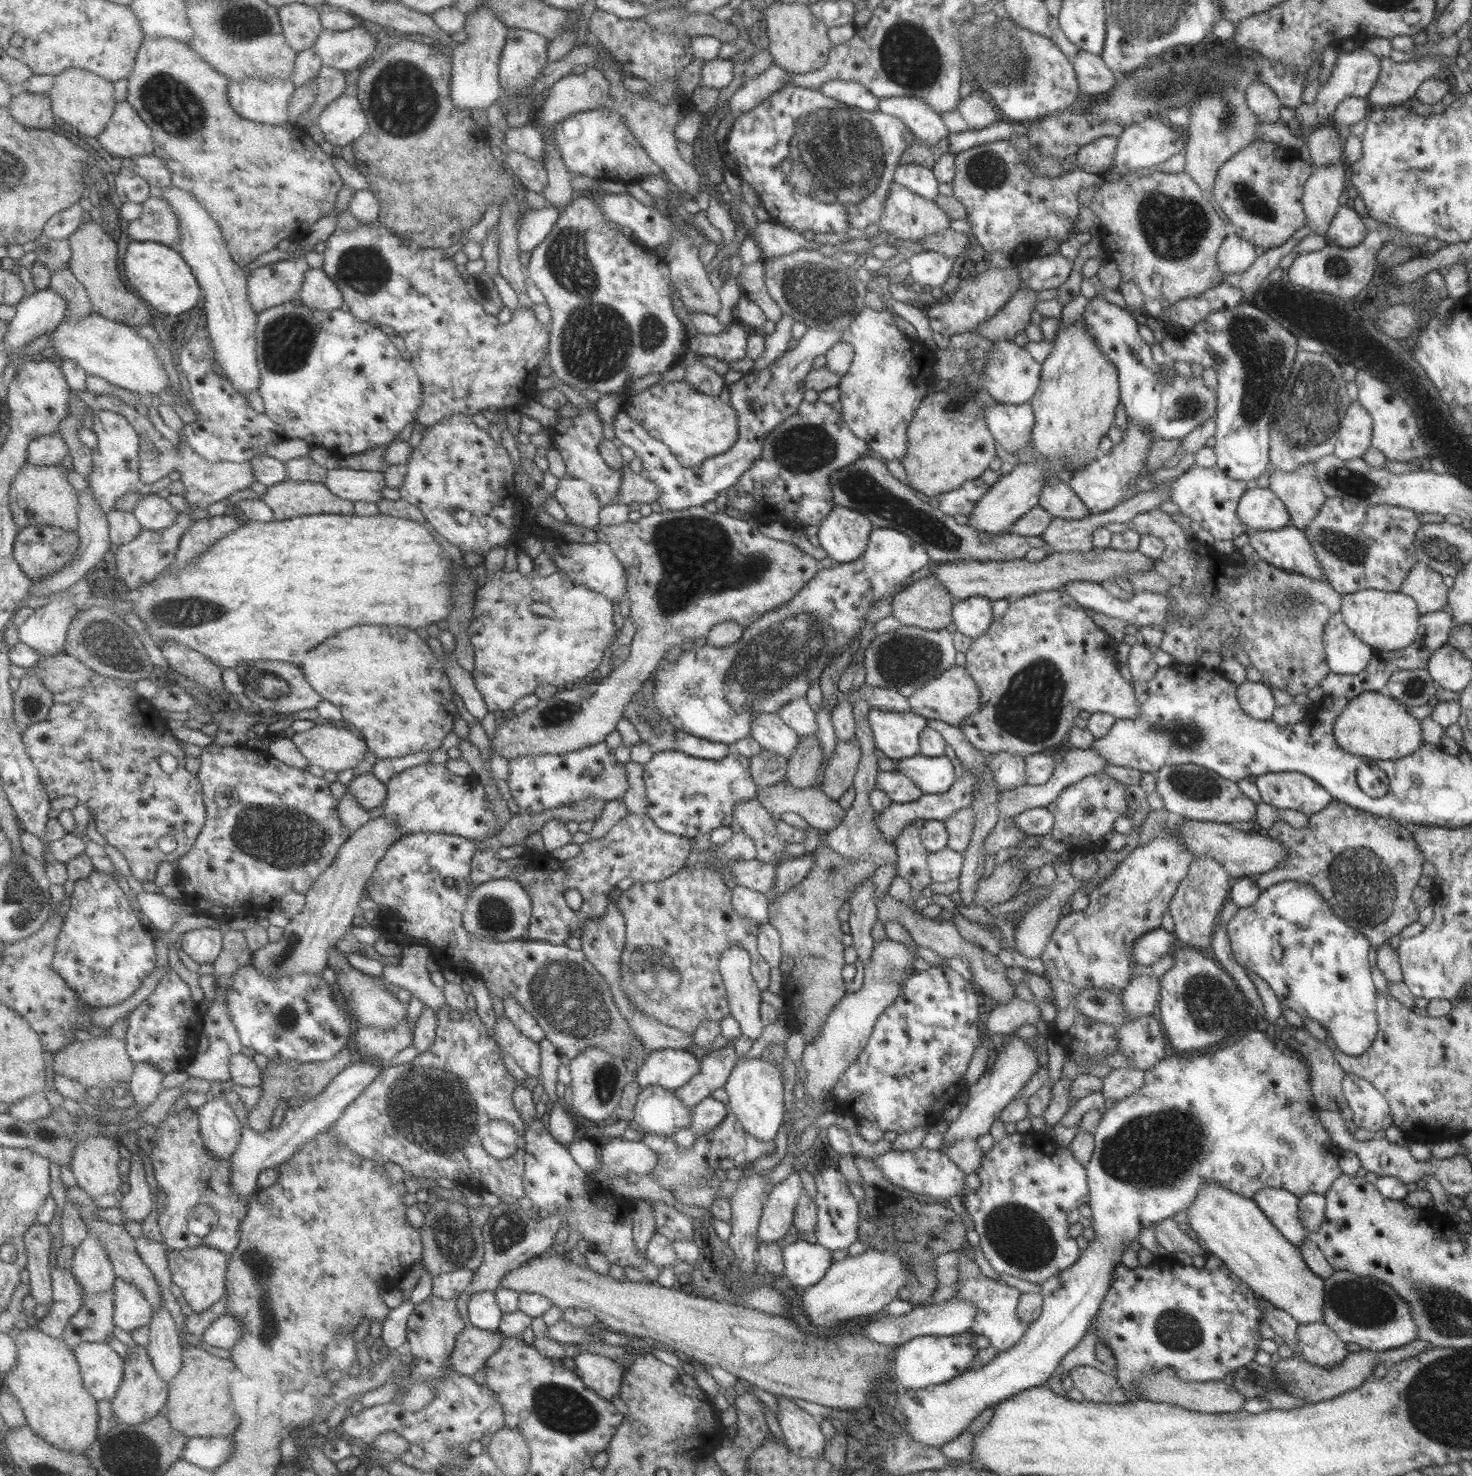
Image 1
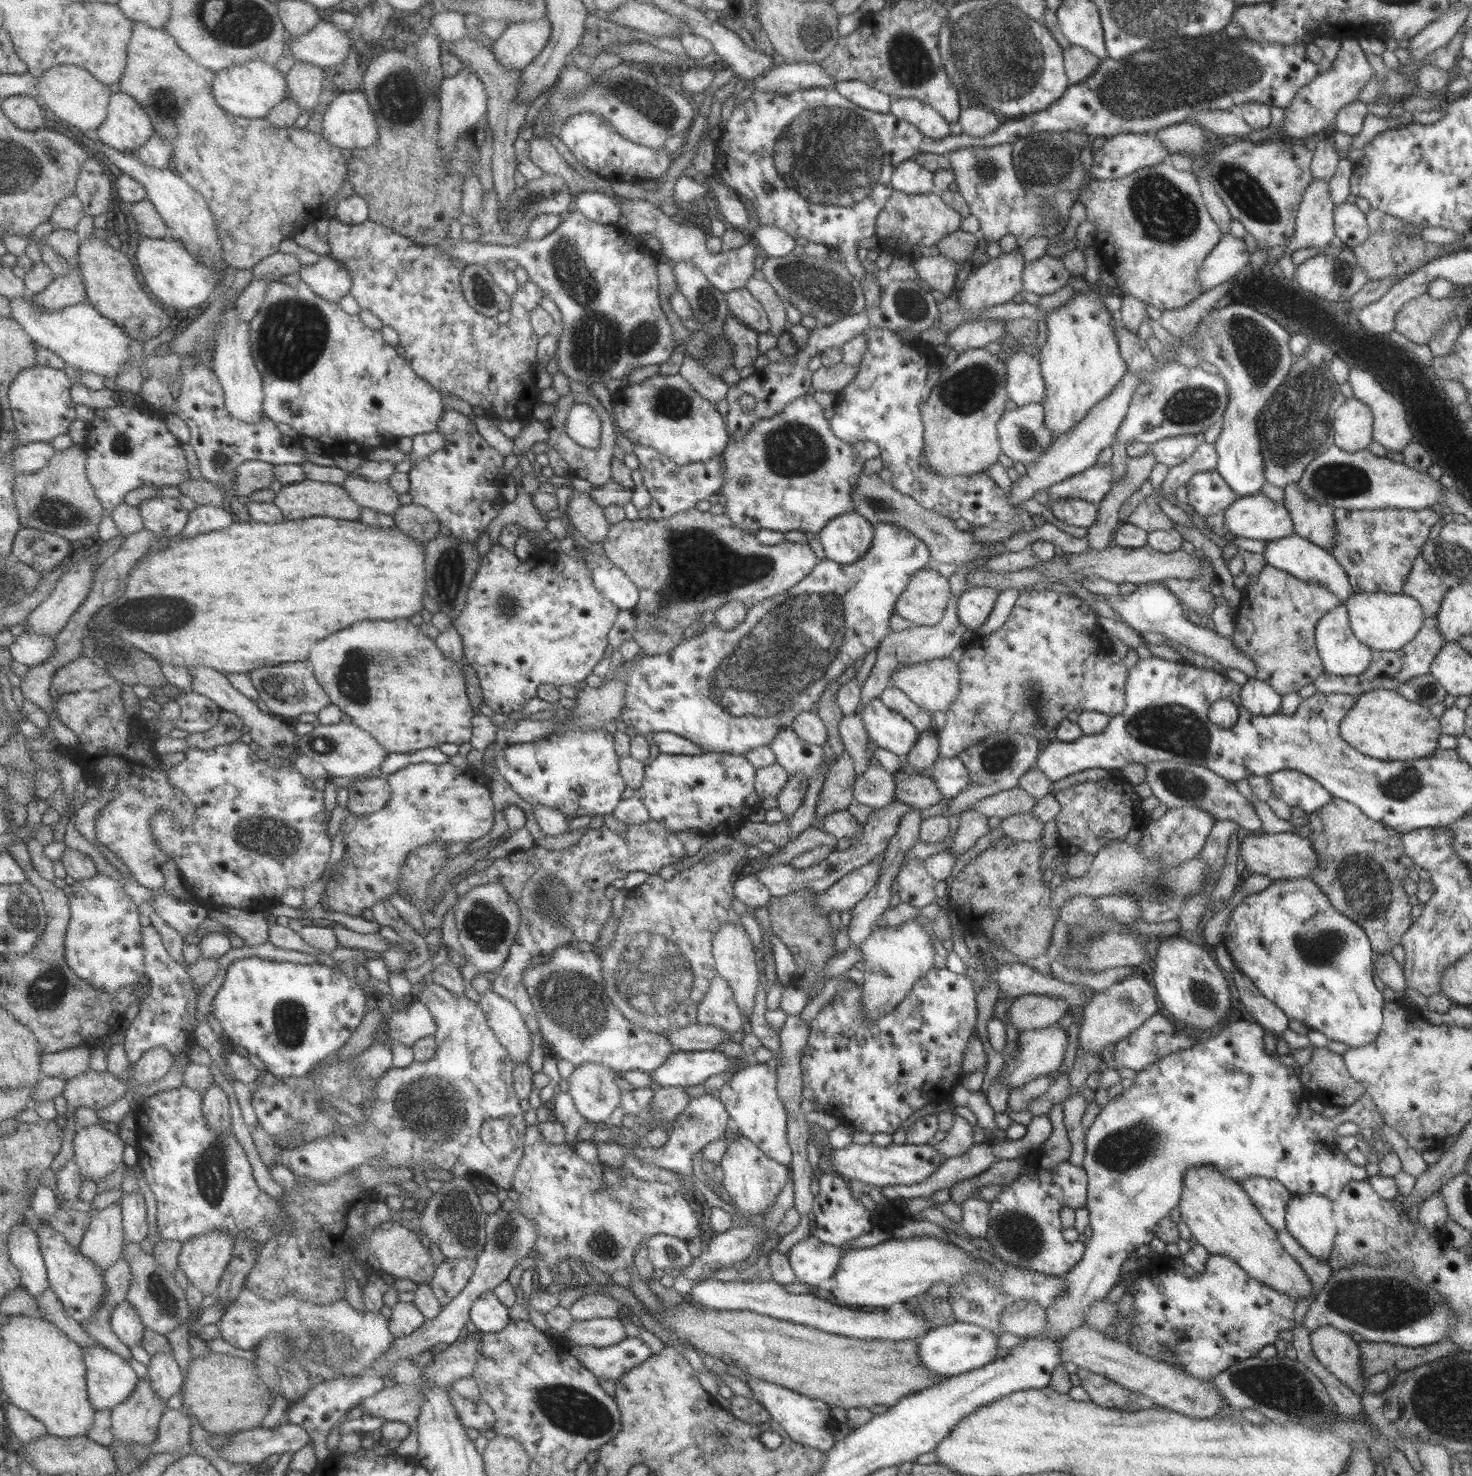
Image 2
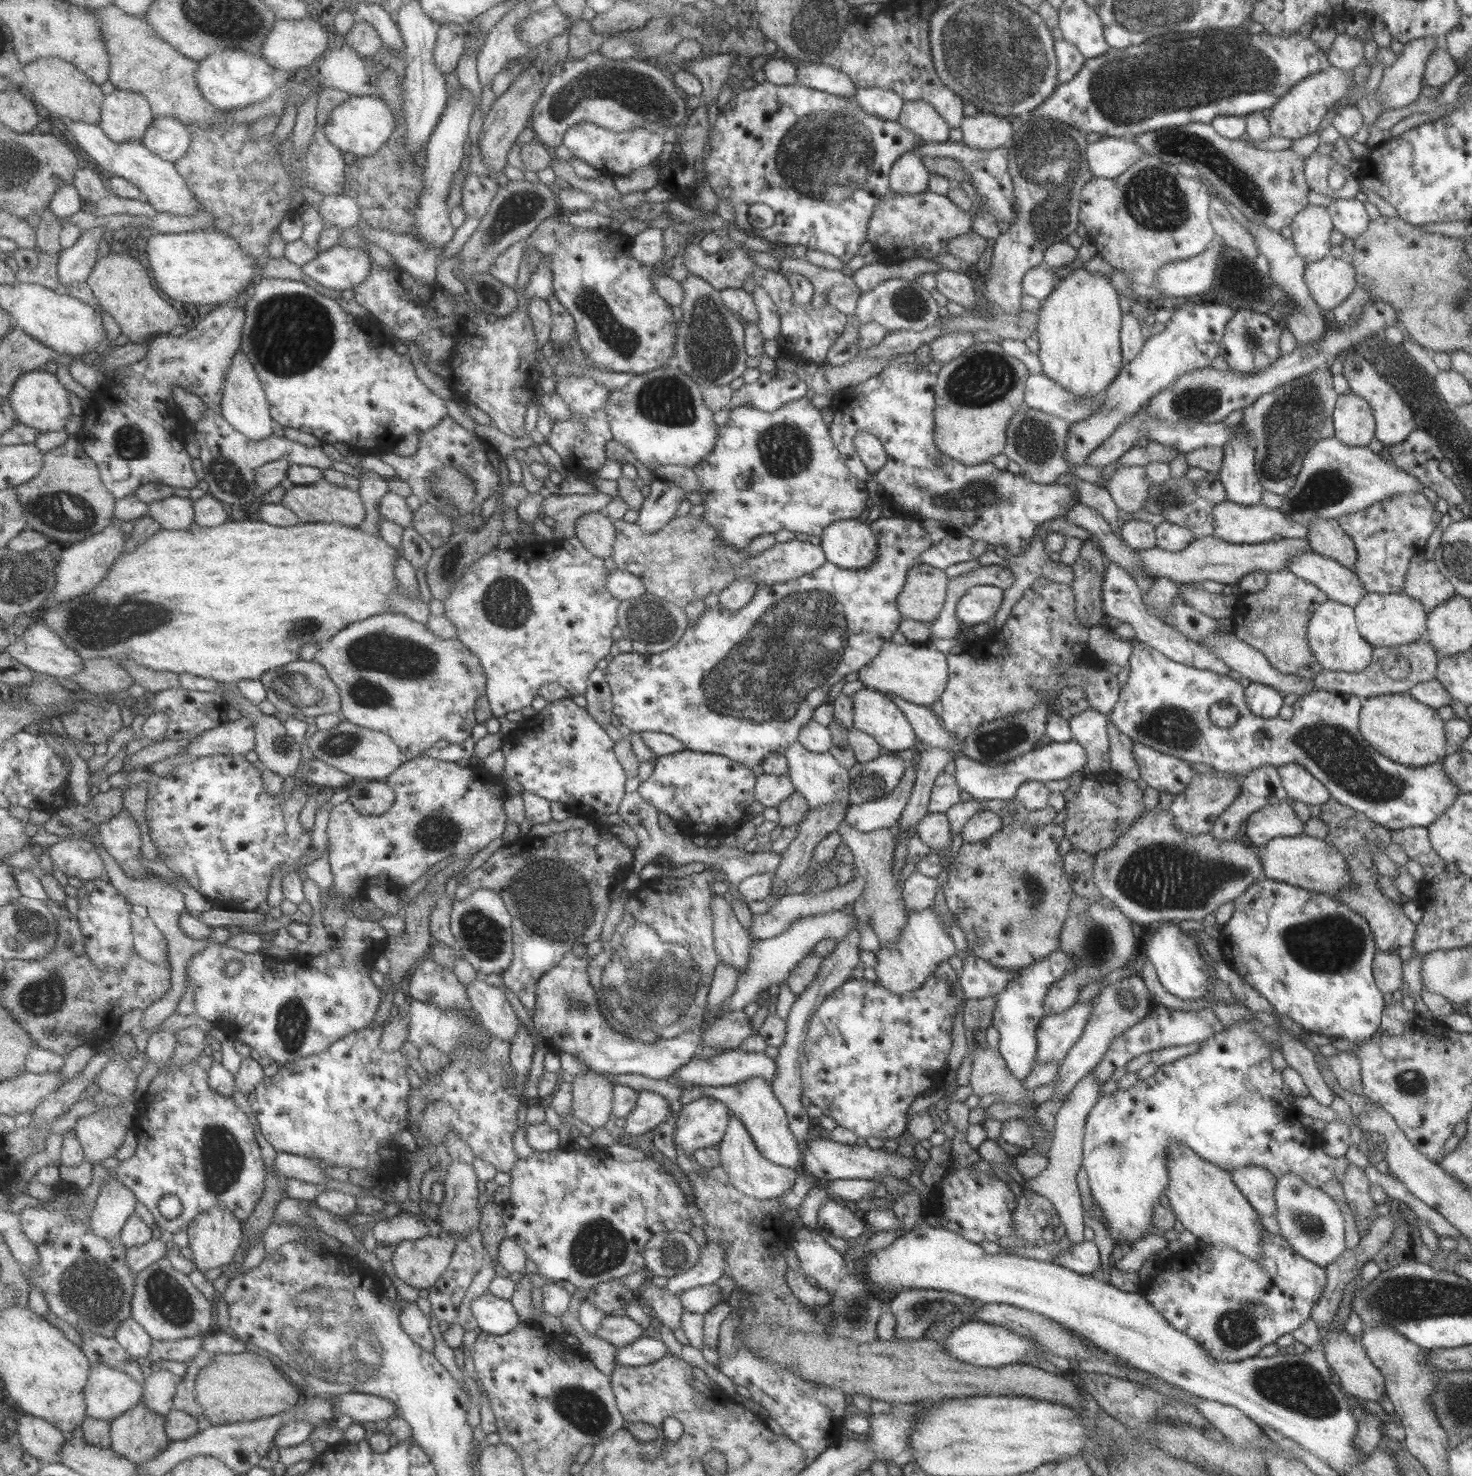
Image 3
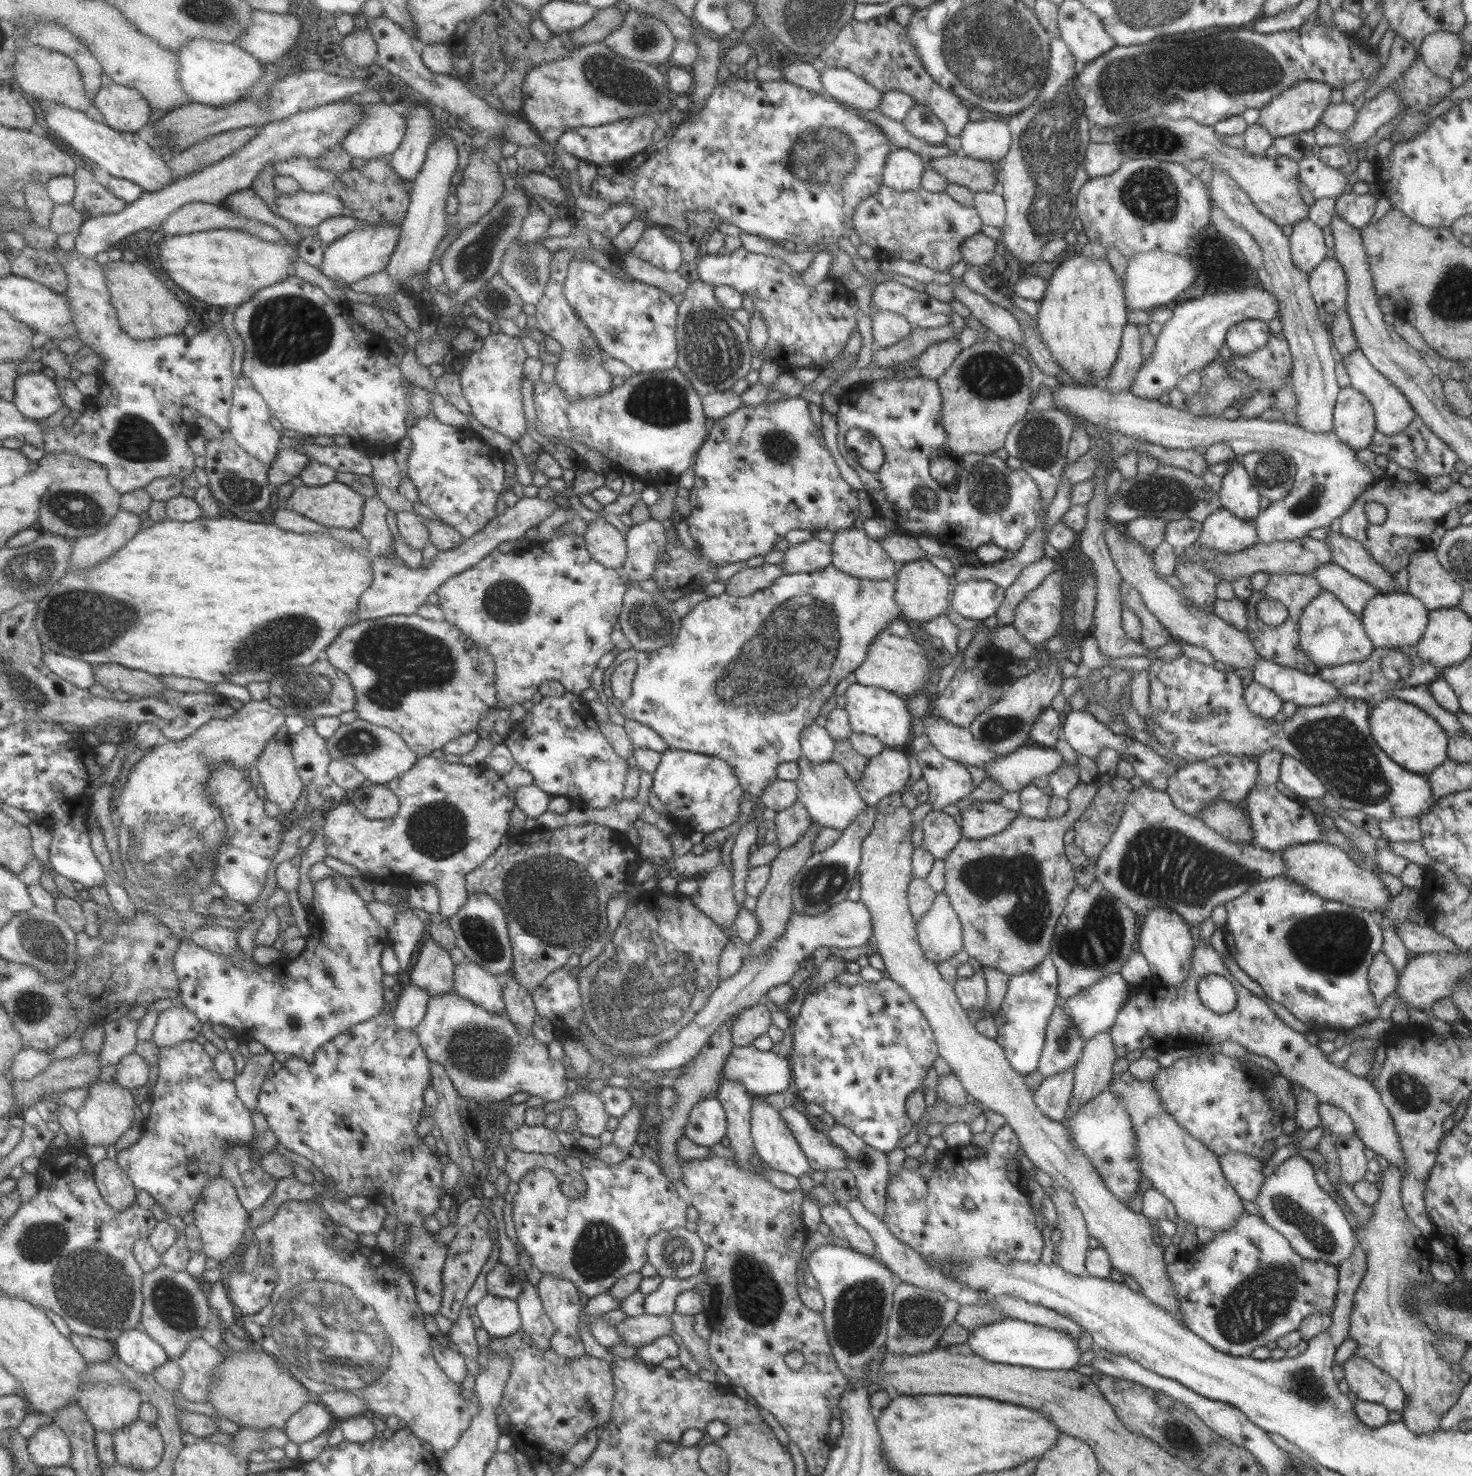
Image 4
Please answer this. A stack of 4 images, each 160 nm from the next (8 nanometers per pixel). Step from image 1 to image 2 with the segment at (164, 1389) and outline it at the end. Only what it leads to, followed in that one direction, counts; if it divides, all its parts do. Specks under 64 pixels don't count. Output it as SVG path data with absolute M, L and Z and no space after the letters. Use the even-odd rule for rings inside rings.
M144 1377L124 1404L112 1410L116 1438L129 1443L152 1445L157 1440L160 1422L167 1409L161 1395L153 1390L150 1378Z

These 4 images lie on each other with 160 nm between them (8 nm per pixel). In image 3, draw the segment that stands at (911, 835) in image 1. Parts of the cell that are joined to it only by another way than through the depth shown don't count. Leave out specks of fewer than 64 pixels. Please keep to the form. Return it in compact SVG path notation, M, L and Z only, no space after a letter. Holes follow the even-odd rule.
M914 871L902 882L903 901L905 908L923 911L934 906L936 892L935 878L929 878L919 871Z

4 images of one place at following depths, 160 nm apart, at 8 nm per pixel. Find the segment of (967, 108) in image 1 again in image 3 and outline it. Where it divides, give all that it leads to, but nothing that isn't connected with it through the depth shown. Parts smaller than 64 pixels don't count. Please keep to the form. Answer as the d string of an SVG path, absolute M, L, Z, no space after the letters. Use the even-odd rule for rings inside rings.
M980 111L975 116L964 116L958 127L967 146L983 150L1008 145L1013 133L1005 117Z

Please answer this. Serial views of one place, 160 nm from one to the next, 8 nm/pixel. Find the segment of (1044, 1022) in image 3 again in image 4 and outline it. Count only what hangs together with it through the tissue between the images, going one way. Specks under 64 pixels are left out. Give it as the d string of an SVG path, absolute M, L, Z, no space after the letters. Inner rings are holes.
M1112 972L1098 979L1091 986L1079 991L1075 996L1063 1000L1062 1008L1069 1015L1070 1023L1076 1026L1079 1037L1084 1042L1093 1034L1108 1030L1113 1026L1117 1011L1128 1000L1128 985L1118 972Z

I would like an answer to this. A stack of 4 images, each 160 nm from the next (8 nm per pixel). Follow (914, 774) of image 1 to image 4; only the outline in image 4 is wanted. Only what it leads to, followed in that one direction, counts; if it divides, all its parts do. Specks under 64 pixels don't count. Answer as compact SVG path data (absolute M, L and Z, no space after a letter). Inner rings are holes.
M1183 655L1167 661L1151 656L1151 663L1146 671L1148 705L1150 716L1153 716L1144 718L1147 732L1162 747L1169 748L1186 763L1195 763L1221 754L1257 759L1266 750L1274 748L1281 755L1299 760L1315 777L1319 777L1326 792L1342 809L1359 810L1378 822L1383 822L1399 818L1419 819L1421 814L1433 807L1427 776L1401 768L1373 740L1368 727L1370 706L1364 700L1341 696L1322 705L1298 706L1283 722L1274 722L1249 712L1242 697L1242 674L1239 671L1225 671L1220 666L1201 664ZM1027 744L1024 747L1016 748L1006 756L993 759L993 762L983 764L980 768L985 771L985 779L991 779L991 781L999 783L1001 789L1007 793L1019 792L1037 778L1048 778L1061 763L1063 763L1063 759L1053 747L1039 748L1031 747L1031 744Z

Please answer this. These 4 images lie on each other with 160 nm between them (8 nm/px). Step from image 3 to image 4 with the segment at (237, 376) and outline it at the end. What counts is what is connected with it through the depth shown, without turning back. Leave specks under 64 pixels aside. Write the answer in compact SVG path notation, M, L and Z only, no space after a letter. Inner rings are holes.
M241 372L236 378L234 388L234 403L231 413L231 430L239 446L248 450L253 456L256 456L261 462L271 466L276 461L279 452L283 449L281 444L282 432L277 432L271 424L272 411L264 395L256 389L253 381Z

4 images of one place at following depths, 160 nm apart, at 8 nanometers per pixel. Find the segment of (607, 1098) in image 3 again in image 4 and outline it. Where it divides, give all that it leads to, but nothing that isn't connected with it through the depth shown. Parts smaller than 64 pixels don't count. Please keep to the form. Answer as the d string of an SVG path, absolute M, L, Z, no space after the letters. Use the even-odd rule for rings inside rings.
M589 1089L579 1091L568 1098L546 1102L543 1110L547 1113L569 1106L576 1114L576 1130L585 1136L598 1137L607 1128L608 1114L605 1112L601 1097Z

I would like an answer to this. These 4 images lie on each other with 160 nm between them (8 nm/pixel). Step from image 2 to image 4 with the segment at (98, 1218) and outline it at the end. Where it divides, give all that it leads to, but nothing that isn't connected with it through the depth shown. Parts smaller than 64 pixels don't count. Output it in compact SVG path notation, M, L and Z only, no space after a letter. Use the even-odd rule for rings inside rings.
M103 1159L95 1165L96 1183L109 1206L115 1210L131 1208L137 1200L137 1187L116 1160Z

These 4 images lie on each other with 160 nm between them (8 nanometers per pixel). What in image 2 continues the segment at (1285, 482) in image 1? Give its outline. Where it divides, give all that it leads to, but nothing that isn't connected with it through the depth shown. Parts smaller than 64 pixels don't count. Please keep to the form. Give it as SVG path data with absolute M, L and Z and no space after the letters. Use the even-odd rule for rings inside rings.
M1289 483L1282 489L1282 504L1290 514L1294 534L1328 550L1335 534L1333 508L1310 501L1298 489L1297 483Z

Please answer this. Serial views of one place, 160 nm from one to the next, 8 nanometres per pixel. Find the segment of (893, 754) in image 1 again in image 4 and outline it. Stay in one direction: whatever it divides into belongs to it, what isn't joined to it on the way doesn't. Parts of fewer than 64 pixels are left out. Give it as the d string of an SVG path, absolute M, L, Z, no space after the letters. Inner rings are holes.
M852 683L844 691L844 709L852 732L873 736L889 748L902 748L909 745L912 738L912 716L906 705L907 699L875 686Z

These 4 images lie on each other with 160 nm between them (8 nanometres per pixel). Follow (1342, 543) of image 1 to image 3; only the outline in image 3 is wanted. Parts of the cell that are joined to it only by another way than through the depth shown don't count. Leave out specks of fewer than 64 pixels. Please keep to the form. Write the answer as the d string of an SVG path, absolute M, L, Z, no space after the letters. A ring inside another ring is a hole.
M1421 492L1392 496L1365 510L1343 514L1338 518L1339 526L1353 541L1357 553L1357 562L1352 571L1367 593L1379 594L1403 592L1409 559L1415 552L1425 550L1426 540L1435 527L1444 532L1450 522L1449 514L1439 513Z

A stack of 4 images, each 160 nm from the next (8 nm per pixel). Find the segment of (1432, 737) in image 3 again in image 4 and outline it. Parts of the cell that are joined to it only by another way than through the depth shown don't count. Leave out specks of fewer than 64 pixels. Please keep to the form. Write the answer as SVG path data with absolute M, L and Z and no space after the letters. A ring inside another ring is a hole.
M1381 698L1371 708L1368 727L1377 746L1401 768L1427 776L1441 762L1445 762L1448 734L1439 723L1418 706L1400 698Z

